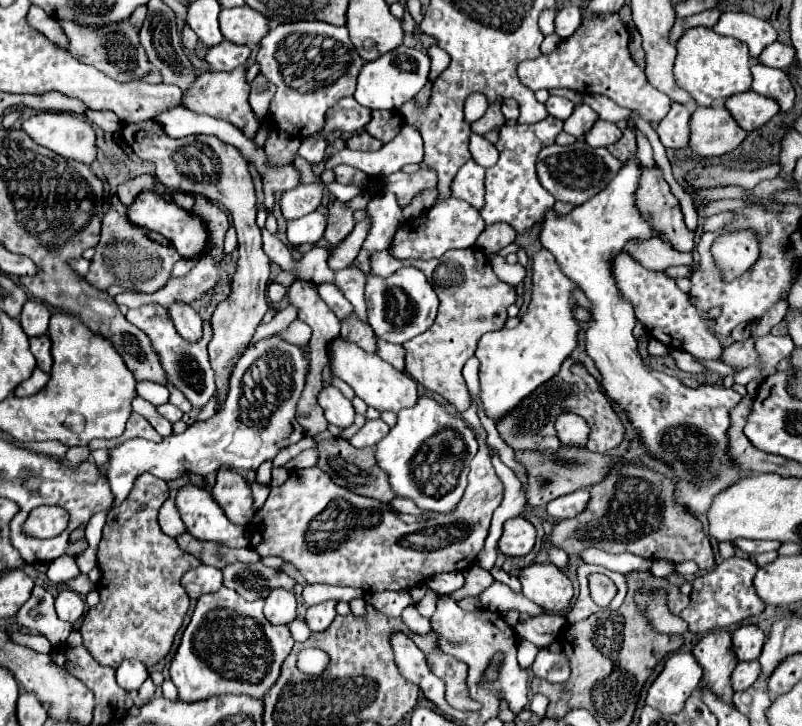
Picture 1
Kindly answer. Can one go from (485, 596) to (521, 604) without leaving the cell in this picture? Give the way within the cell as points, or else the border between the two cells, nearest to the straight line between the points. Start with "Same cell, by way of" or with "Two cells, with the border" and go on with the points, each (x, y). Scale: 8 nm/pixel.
Same cell, by way of (503, 598)

